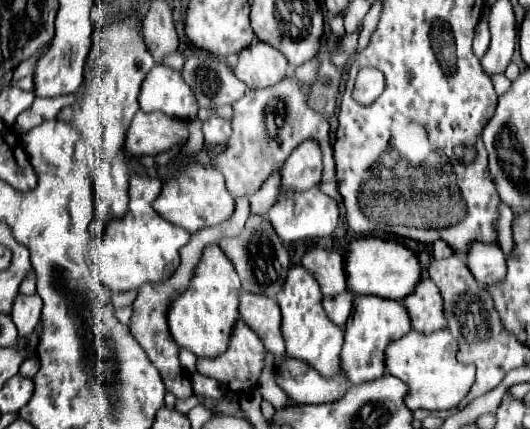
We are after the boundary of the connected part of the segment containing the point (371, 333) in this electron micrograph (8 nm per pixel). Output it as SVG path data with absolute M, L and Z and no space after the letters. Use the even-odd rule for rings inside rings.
M356 296L344 328L344 348L340 354L342 374L352 384L376 380L384 374L384 350L392 340L402 338L412 330L406 308L398 300L384 300L378 296Z

